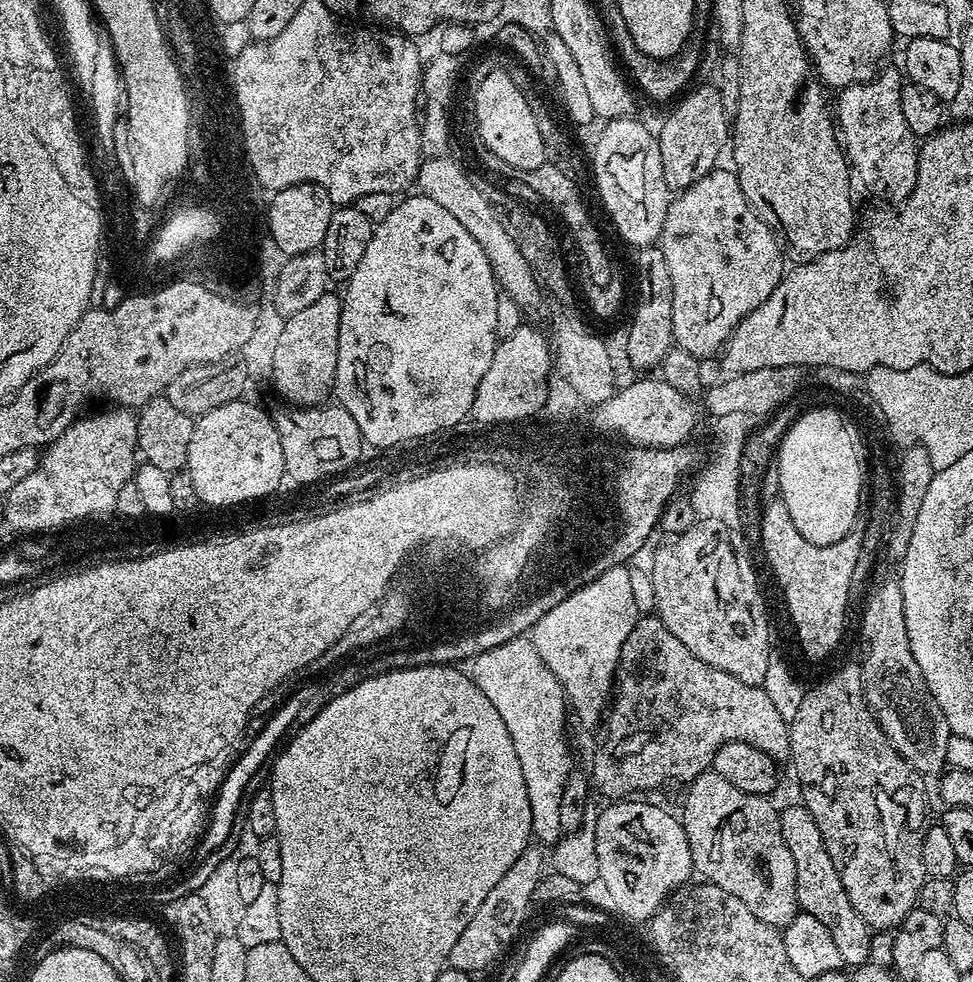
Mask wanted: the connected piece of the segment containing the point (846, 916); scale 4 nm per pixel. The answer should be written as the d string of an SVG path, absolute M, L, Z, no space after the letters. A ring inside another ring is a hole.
M796 802L793 808L779 813L780 833L794 858L796 871L796 902L800 912L809 912L826 930L830 930L830 938L838 945L838 954L842 954L845 965L859 966L869 963L871 954L871 938L873 929L850 906L850 898L842 886L842 878L838 878L838 870L834 870L834 862L830 862L830 854L826 854L826 846L818 826L814 822L814 814Z

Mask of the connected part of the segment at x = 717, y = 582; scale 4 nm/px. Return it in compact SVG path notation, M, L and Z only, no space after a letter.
M704 518L692 524L676 544L660 548L652 560L650 575L656 599L655 615L702 662L722 670L747 684L760 686L766 678L770 650L768 650L768 616L764 613L764 600L756 585L756 572L744 553L738 537L732 533L727 519Z

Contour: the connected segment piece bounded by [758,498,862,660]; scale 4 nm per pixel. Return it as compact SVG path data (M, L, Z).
M767 500L758 512L760 548L784 591L784 604L789 618L796 623L796 640L801 650L812 660L824 660L844 636L844 615L848 612L848 598L853 595L851 579L858 561L861 529L851 528L833 544L815 544L794 526L784 500Z

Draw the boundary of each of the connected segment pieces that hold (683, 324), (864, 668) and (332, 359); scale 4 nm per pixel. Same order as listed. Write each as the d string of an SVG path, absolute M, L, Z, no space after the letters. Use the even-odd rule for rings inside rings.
M732 170L706 173L669 203L658 246L666 254L674 286L672 334L675 343L694 356L717 355L732 331L770 298L785 275L781 241L756 212Z
M899 579L882 581L864 604L858 667L864 679L864 700L897 754L911 766L913 773L925 772L933 777L943 773L948 762L948 723L940 707L932 701L918 664L914 662L906 634Z
M329 290L324 293L318 302L310 302L306 310L298 310L292 316L287 317L282 326L282 332L278 335L278 344L274 347L274 356L270 377L276 383L276 392L289 405L298 408L315 408L323 405L327 396L331 397L336 382L338 370L338 326L340 325L341 297Z

